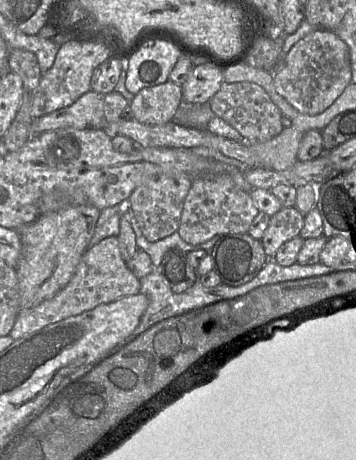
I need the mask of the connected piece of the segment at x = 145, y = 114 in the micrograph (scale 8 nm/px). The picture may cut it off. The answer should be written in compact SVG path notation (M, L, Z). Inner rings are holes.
M168 80L140 90L129 106L136 121L162 125L172 120L182 99L182 86Z

